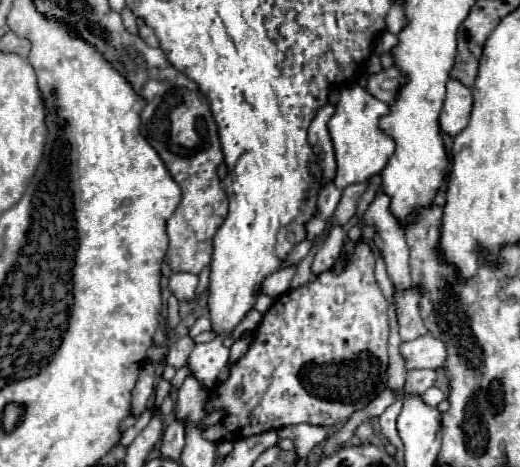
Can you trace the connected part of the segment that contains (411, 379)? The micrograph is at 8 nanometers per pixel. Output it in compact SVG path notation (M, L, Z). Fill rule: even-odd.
M410 370L406 376L404 392L406 390L418 390L418 394L424 394L430 386L436 382L436 372L434 370Z

